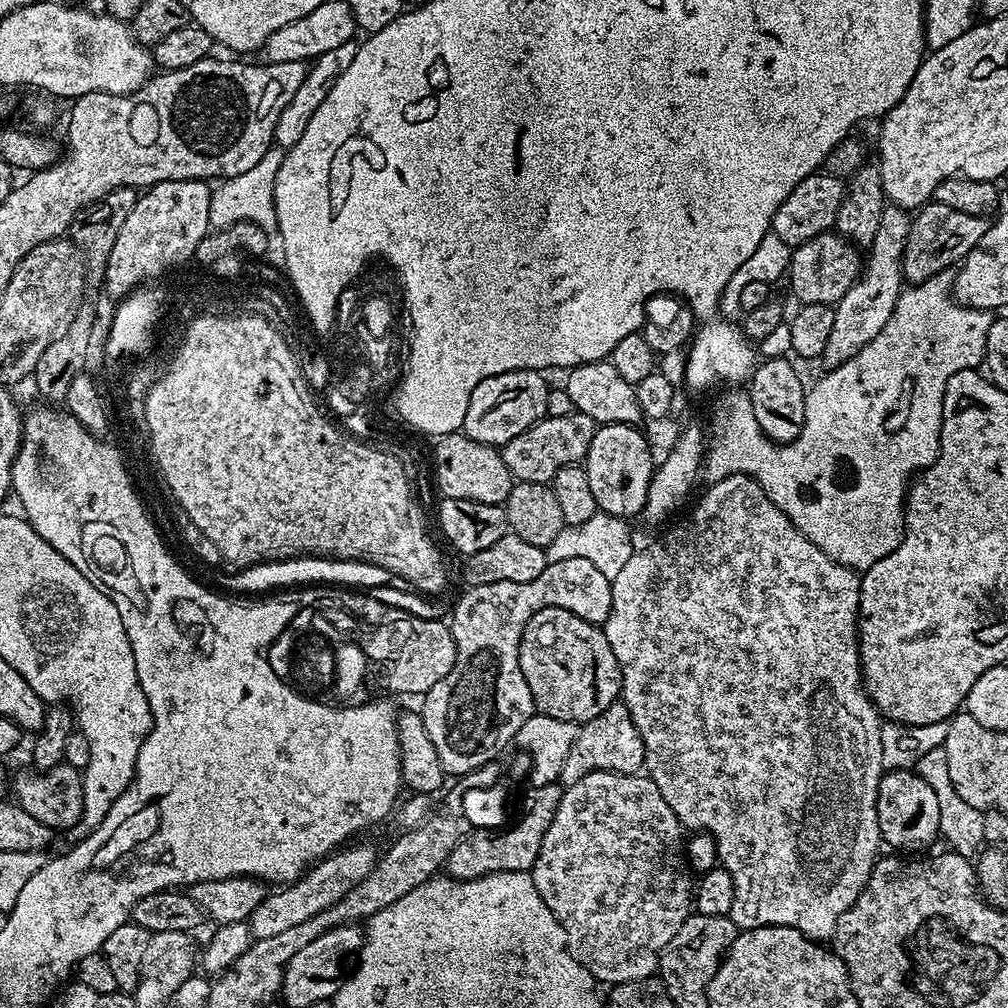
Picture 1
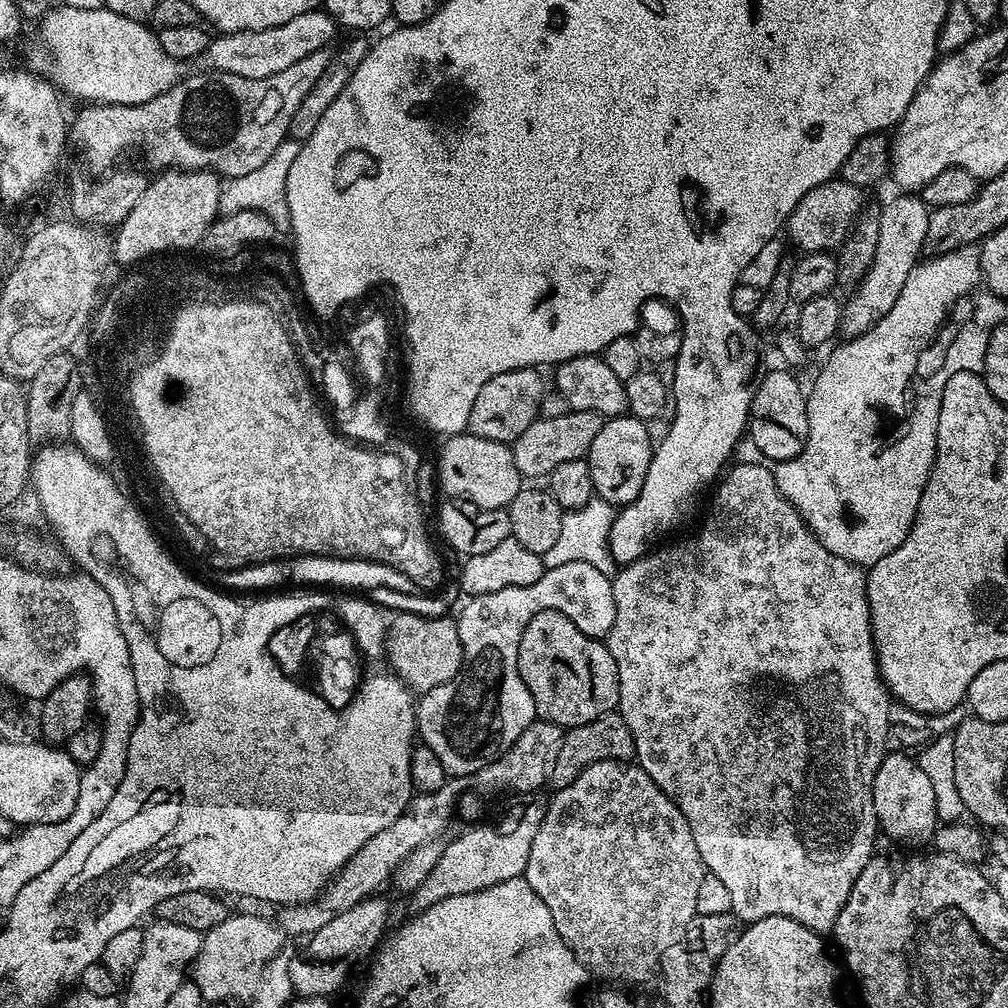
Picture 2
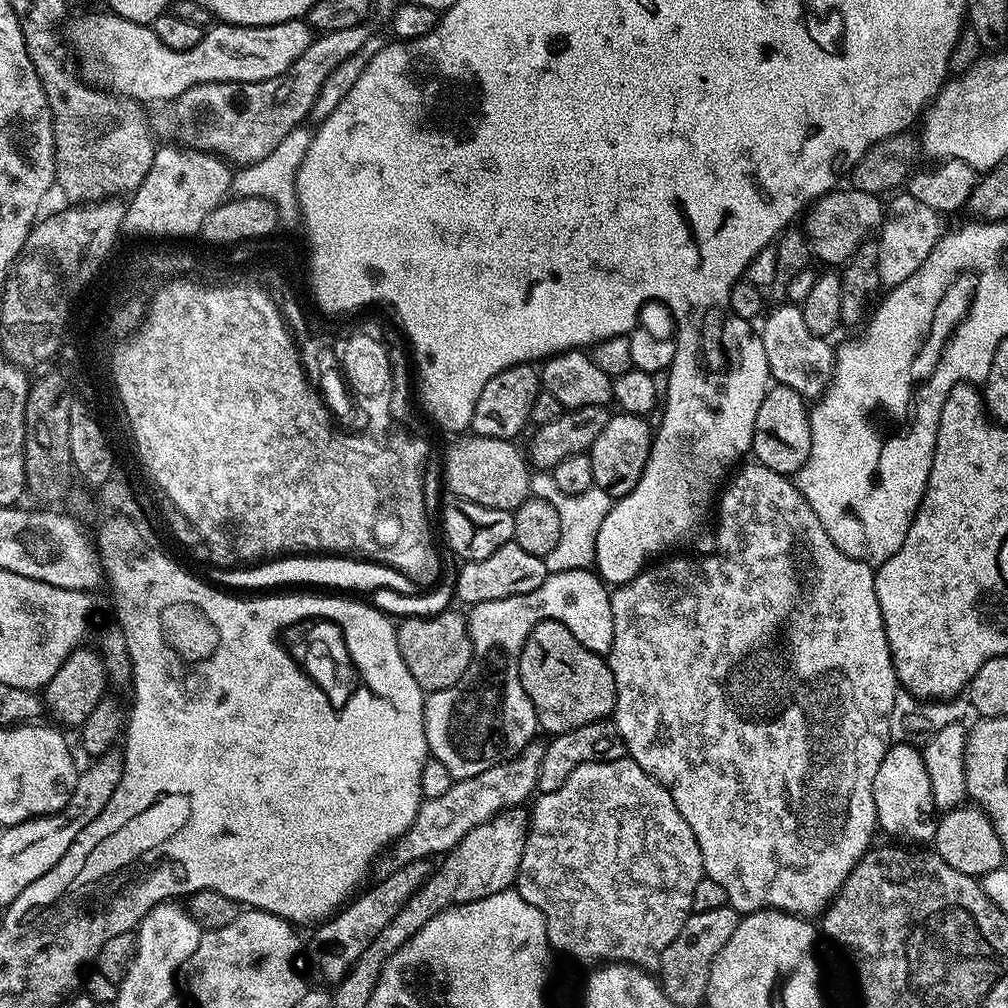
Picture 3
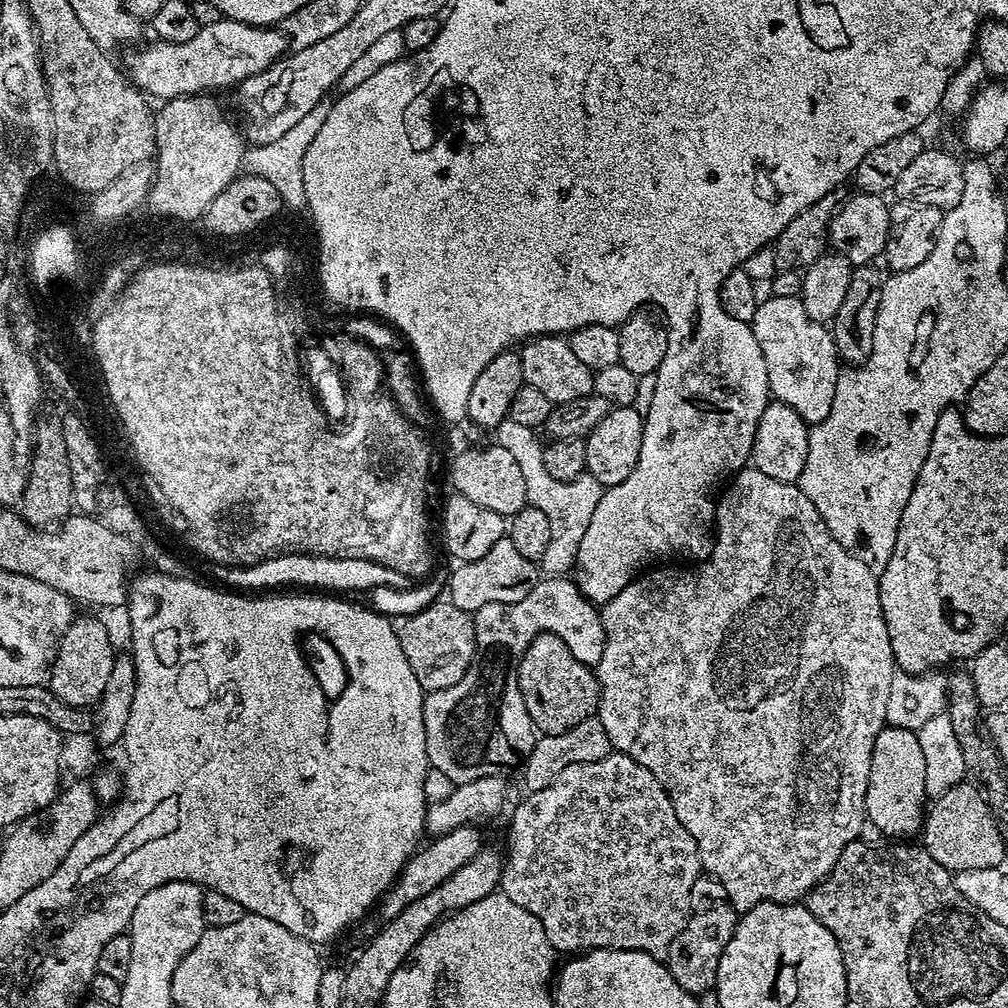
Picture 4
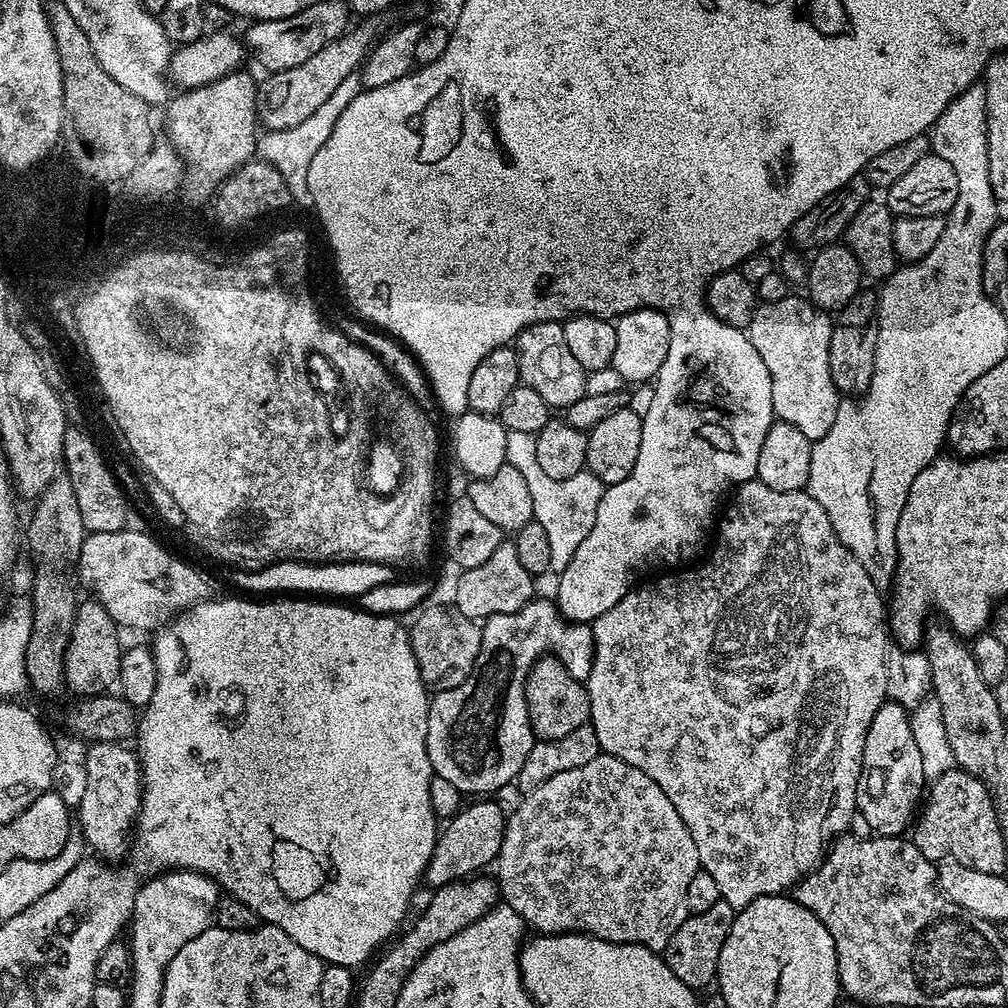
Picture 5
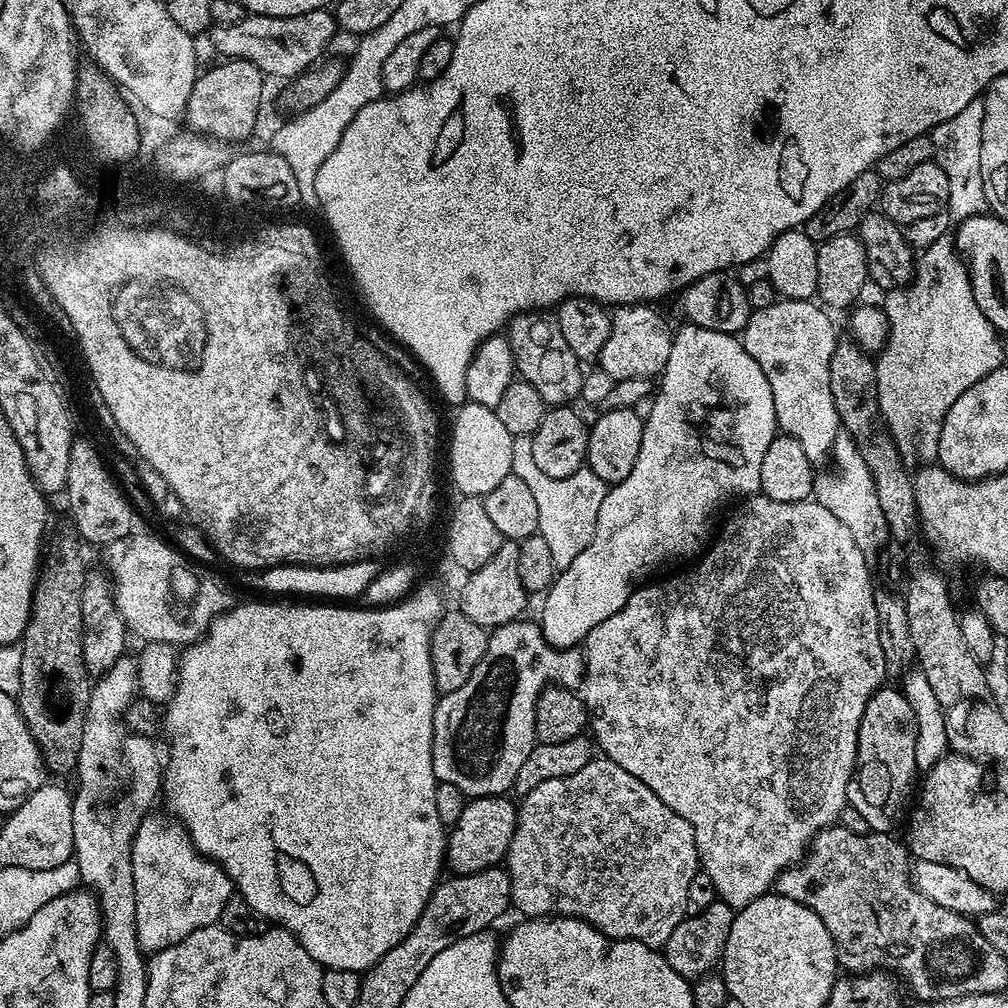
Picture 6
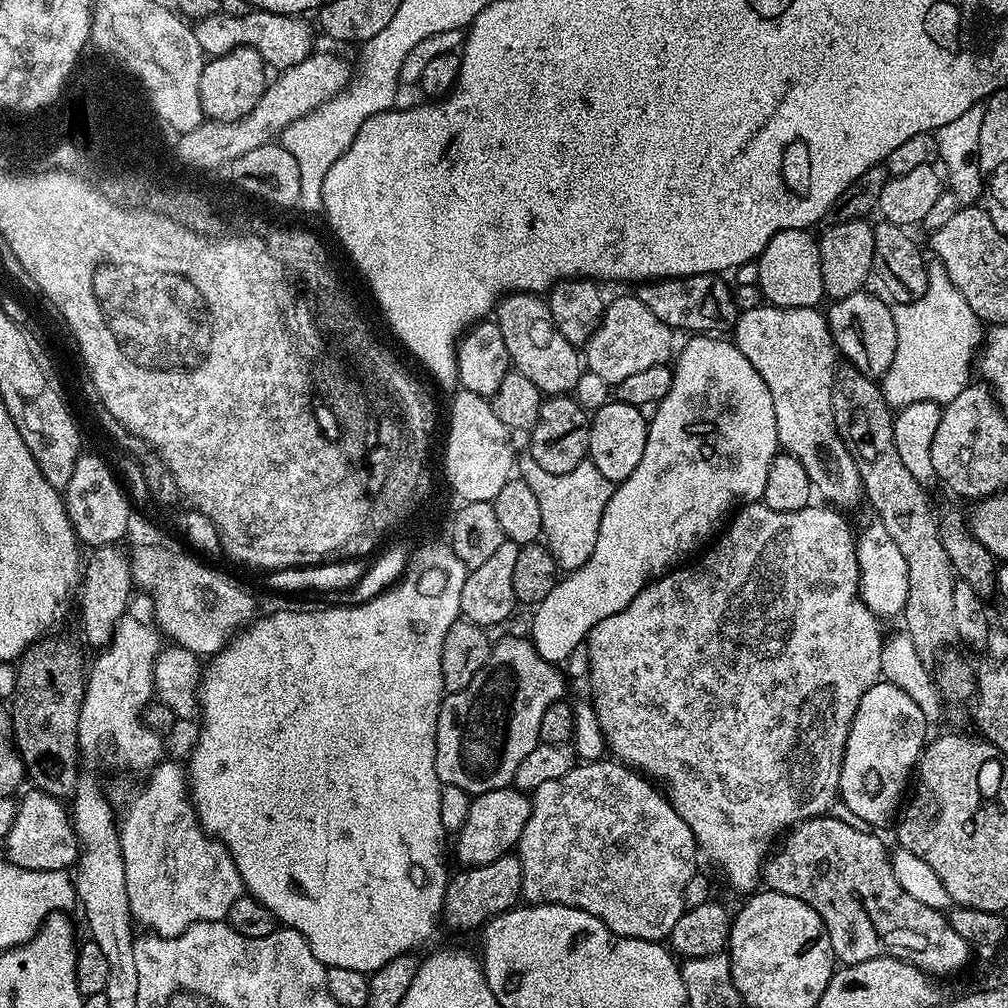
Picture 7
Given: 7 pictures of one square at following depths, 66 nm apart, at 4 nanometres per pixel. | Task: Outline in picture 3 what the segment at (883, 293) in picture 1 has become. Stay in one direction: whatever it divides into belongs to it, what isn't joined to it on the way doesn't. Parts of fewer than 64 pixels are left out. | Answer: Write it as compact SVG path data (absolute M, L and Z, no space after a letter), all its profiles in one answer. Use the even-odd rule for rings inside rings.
M895 196L891 197L892 201L887 201L886 215L880 223L875 241L878 246L878 278L885 289L906 282L906 278L910 278L910 274L914 274L914 270L926 262L930 250L934 250L942 235L941 213L930 210L930 206L918 202L918 198L913 196Z

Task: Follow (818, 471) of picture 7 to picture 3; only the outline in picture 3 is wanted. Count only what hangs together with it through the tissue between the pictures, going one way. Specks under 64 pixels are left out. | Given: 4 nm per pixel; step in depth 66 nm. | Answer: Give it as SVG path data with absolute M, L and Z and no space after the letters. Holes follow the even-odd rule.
M784 302L774 307L772 312L770 310L763 317L764 325L758 328L762 350L766 350L769 375L775 383L790 386L806 400L817 399L823 395L831 380L832 363L835 360L833 347L829 346L827 339L808 330L799 305Z

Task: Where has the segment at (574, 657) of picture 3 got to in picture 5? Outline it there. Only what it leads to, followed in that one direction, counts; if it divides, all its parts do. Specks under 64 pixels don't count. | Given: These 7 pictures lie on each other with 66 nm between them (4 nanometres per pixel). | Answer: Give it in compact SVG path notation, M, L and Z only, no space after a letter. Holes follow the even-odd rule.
M541 658L528 672L528 681L524 683L526 694L526 706L530 714L530 726L532 735L537 740L553 740L563 738L570 734L570 730L578 730L578 726L589 723L590 720L590 698L585 681L574 678L570 670L558 658Z

